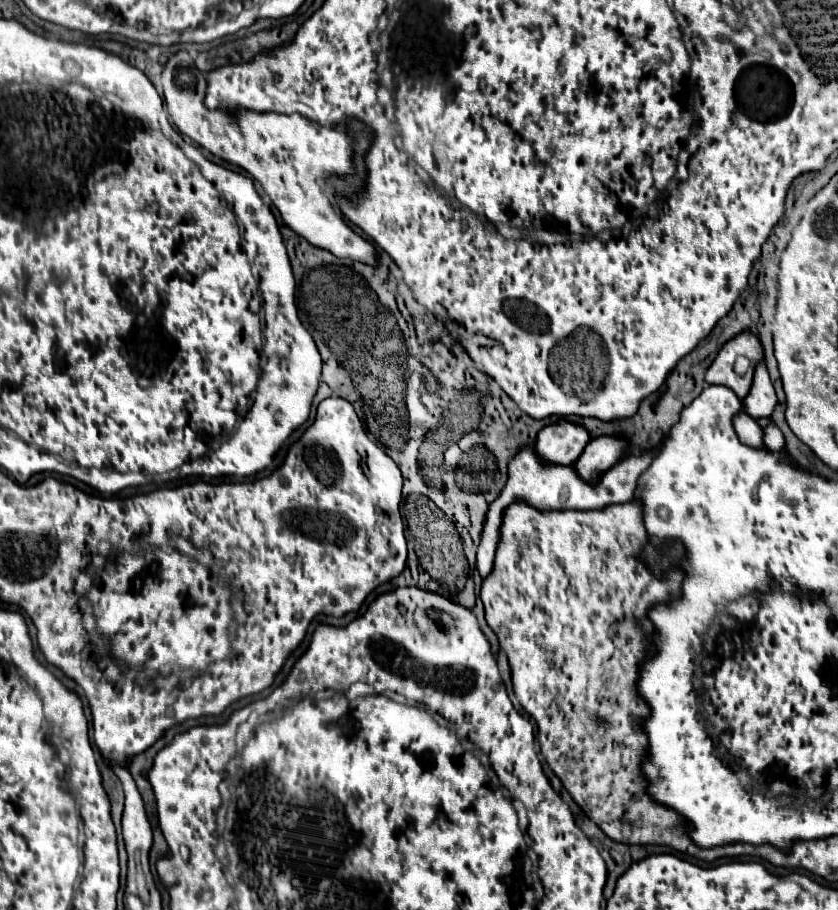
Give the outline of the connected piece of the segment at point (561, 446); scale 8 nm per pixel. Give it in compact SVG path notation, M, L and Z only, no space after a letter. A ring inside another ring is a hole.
M557 420L555 424L545 426L535 442L537 454L553 464L575 464L583 448L591 440L589 432L579 424L567 420Z

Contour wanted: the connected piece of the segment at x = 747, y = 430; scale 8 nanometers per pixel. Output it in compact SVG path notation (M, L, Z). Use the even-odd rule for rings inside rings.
M739 412L733 418L733 428L743 444L749 444L757 450L765 450L763 428L749 414Z

